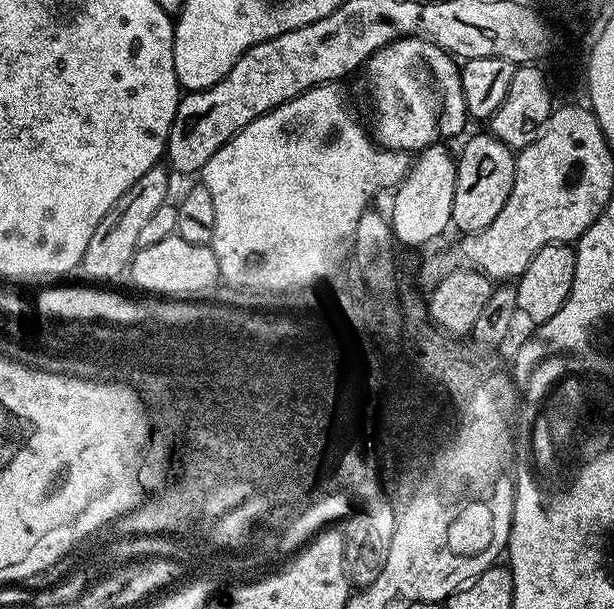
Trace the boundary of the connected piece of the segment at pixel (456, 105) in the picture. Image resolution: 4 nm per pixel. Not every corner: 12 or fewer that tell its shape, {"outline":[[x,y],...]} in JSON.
{"outline":[[399,37],[364,64],[379,148],[468,124],[459,64]]}

